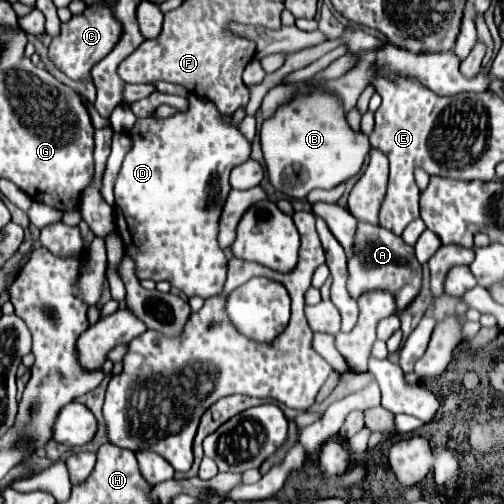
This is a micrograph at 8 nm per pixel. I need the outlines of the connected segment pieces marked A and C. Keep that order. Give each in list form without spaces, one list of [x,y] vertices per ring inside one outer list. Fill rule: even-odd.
[[[358,222],[354,252],[352,258],[348,260],[348,272],[350,272],[350,280],[348,280],[350,296],[358,298],[362,292],[376,288],[388,290],[396,296],[398,308],[404,308],[414,300],[422,280],[422,268],[414,256],[414,248],[408,246],[400,236],[392,234],[390,230],[382,226],[370,226],[364,222]]]
[[[106,2],[104,4],[92,4],[82,14],[72,16],[70,22],[62,24],[60,36],[52,38],[52,42],[48,46],[50,60],[56,64],[56,68],[60,68],[72,80],[88,80],[92,66],[98,60],[102,60],[120,40],[122,28],[114,20],[110,8],[106,8],[106,6],[108,6]]]

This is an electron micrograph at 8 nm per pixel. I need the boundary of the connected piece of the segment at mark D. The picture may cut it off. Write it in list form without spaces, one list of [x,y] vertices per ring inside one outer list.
[[[192,94],[190,110],[186,114],[178,112],[170,118],[156,118],[154,114],[150,114],[148,118],[136,120],[132,130],[126,132],[132,140],[132,148],[124,156],[122,168],[114,184],[116,230],[124,240],[124,254],[136,262],[136,276],[140,280],[168,280],[188,298],[200,296],[206,300],[210,296],[222,294],[228,260],[216,242],[218,216],[230,192],[230,170],[246,162],[252,152],[250,140],[246,140],[246,136],[242,136],[238,128],[242,118],[244,110],[238,110],[232,116],[232,122],[226,122],[210,100]]]

